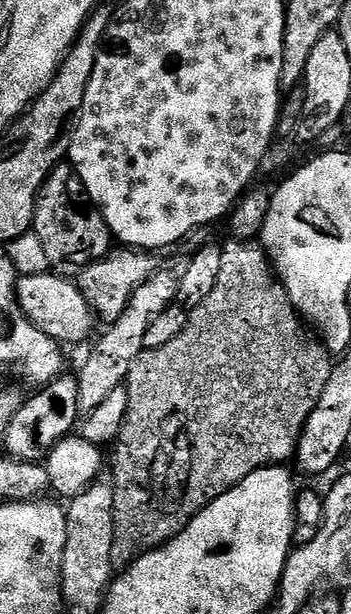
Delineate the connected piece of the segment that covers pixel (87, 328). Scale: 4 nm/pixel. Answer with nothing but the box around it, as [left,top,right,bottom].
[16,271,94,346]

